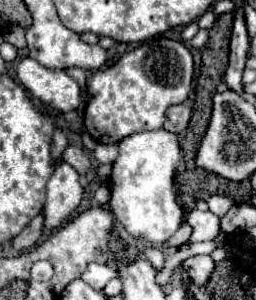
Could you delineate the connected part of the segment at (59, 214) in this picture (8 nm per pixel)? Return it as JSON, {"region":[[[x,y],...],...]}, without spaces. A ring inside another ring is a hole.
{"region":[[[67,163],[55,167],[55,173],[47,183],[47,203],[43,207],[45,231],[51,233],[59,229],[67,221],[67,217],[79,207],[81,199],[83,187],[79,181],[79,173]]]}

